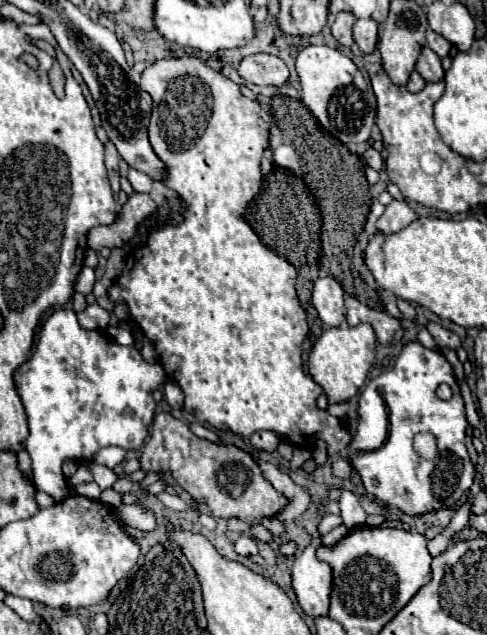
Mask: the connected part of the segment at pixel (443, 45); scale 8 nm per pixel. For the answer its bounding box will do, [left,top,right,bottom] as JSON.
[426,31,450,57]

